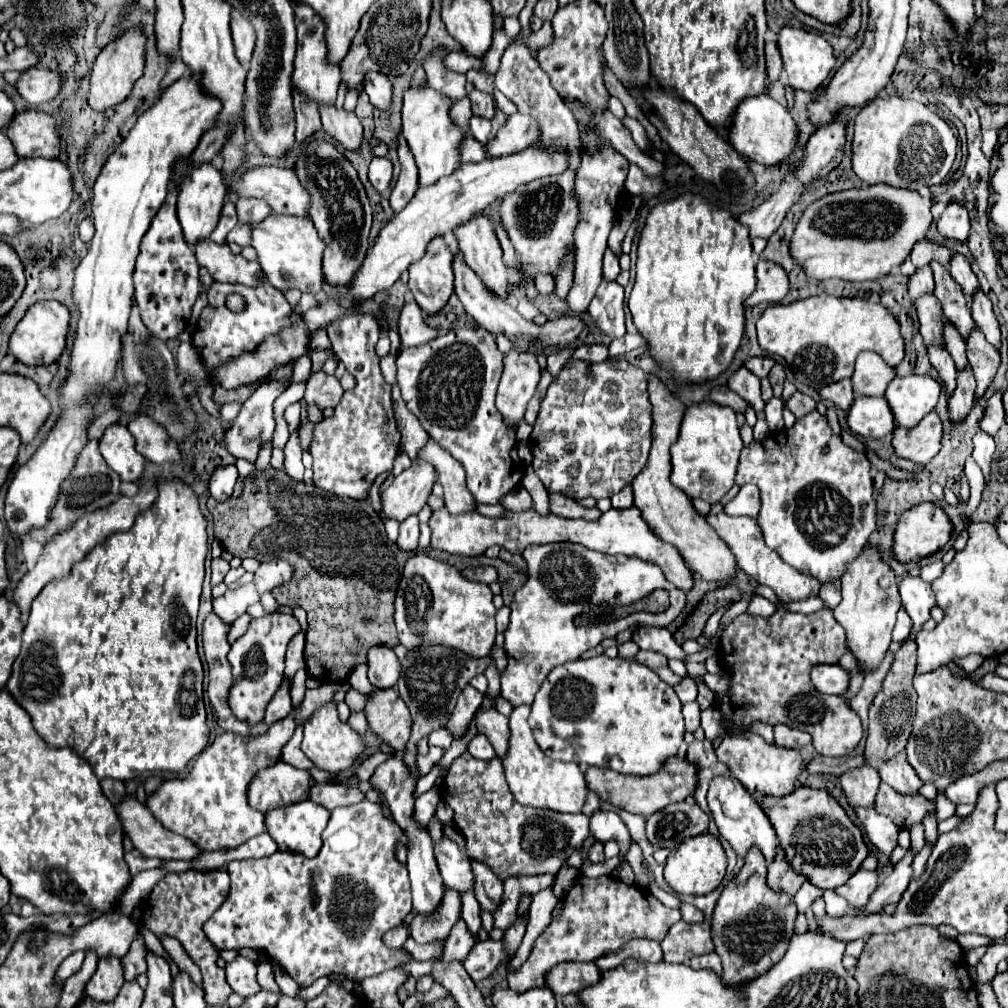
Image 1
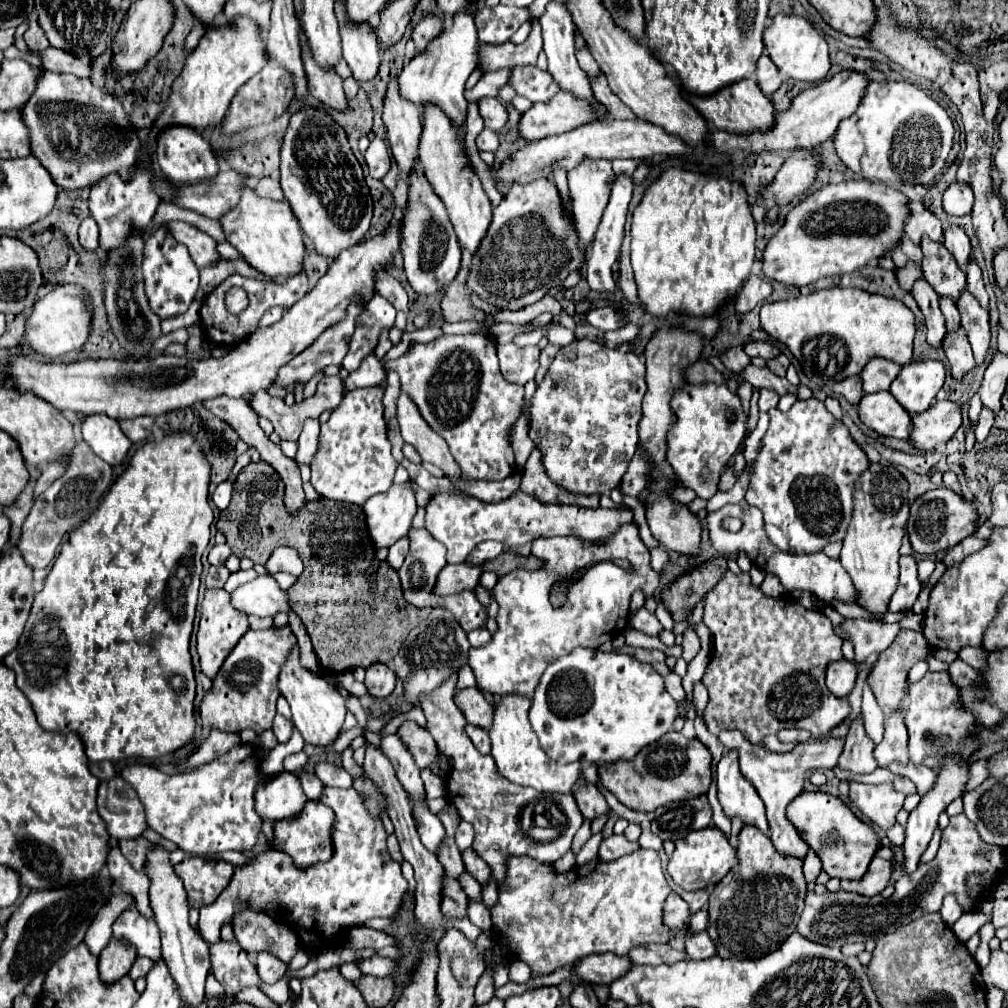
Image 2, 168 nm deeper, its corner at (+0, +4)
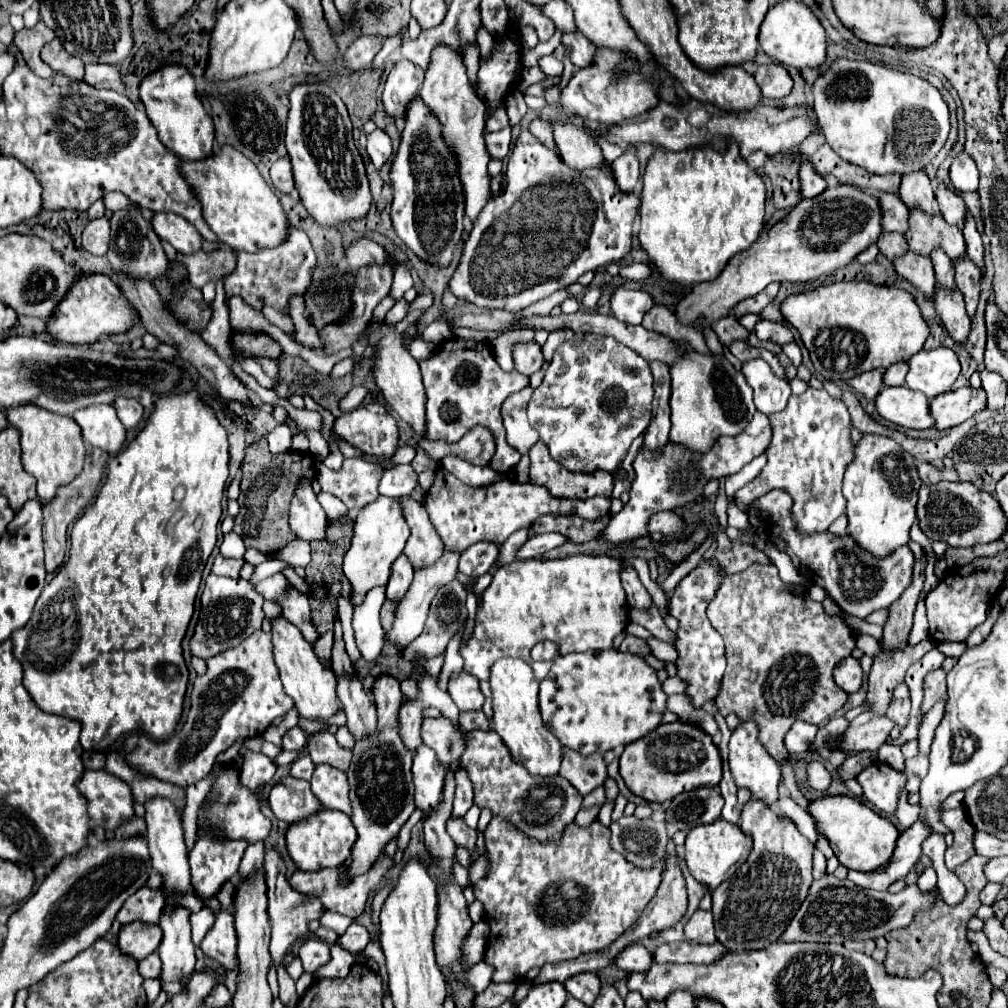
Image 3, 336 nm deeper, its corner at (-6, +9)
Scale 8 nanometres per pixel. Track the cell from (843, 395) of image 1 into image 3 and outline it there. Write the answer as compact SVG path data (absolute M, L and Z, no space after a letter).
M883 370L865 372L865 374L861 374L861 376L851 378L847 384L849 384L851 388L855 388L859 394L863 394L867 400L873 400L873 398L877 396L877 392L881 390L881 384L883 384L881 374L883 374Z

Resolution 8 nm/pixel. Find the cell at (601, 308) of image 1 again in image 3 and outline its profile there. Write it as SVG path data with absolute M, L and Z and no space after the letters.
M627 150L623 156L619 156L611 164L611 174L615 178L615 184L621 192L631 192L639 180L639 160L637 156Z

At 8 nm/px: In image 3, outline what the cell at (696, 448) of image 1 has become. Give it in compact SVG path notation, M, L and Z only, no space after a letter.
M687 346L689 354L671 366L671 442L707 454L721 436L741 434L753 418L753 392L741 372L725 356L703 356Z

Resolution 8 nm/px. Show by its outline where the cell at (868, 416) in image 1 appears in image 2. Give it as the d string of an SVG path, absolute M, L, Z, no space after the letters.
M889 391L865 395L859 403L859 417L869 429L885 437L909 439L911 415L899 405L899 401Z

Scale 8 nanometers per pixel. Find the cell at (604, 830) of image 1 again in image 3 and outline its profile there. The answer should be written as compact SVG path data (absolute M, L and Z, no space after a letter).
M565 748L565 762L561 764L563 778L567 778L581 796L591 794L595 788L605 786L607 768L601 756L577 756Z

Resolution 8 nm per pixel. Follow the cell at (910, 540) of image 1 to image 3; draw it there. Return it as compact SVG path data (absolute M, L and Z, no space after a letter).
M939 482L921 486L917 502L919 528L931 540L943 540L949 546L975 546L997 540L1007 530L1007 518L989 492L975 488L969 482Z

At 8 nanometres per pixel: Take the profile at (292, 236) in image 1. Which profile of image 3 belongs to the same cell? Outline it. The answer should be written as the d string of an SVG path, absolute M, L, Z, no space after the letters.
M223 146L215 156L197 162L185 162L183 174L197 192L203 216L217 238L237 252L257 252L277 248L289 232L289 216L283 210L273 188L263 180L257 166L231 146Z

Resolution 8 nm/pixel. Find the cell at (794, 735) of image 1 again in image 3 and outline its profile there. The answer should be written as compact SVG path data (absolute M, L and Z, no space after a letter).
M797 722L793 724L793 728L789 730L789 734L785 736L785 746L791 754L805 754L807 752L807 746L815 740L815 734L817 734L817 726L815 724L805 724L805 722Z

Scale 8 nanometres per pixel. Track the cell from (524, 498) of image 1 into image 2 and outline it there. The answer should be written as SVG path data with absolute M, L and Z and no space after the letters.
M513 473L511 477L503 481L463 481L459 479L455 481L455 487L463 491L465 495L471 495L485 503L497 503L497 501L507 499L511 493L515 493L519 489L519 481L521 481L521 475Z

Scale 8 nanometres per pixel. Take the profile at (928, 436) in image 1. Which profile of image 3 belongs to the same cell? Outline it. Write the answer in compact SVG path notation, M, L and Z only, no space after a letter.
M957 388L947 394L941 394L931 400L931 418L935 420L933 428L943 432L949 430L975 412L985 408L985 392L973 388Z

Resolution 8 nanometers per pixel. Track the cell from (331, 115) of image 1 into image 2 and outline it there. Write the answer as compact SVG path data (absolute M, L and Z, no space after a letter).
M301 31L301 57L303 57L303 67L307 73L307 87L309 93L333 107L333 109L345 109L347 107L347 97L343 93L343 81L333 69L321 69L317 61L311 57L311 49L307 49L307 39L303 37Z

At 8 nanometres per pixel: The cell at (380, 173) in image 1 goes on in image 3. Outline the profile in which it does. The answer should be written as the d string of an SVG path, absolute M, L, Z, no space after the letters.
M375 130L367 136L367 152L371 156L371 162L375 164L375 168L379 170L393 154L391 150L391 138L383 132L383 130Z

